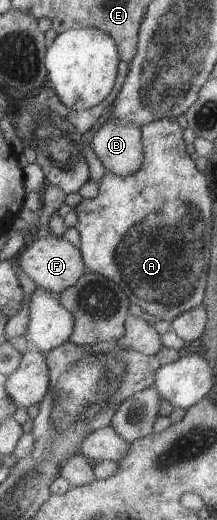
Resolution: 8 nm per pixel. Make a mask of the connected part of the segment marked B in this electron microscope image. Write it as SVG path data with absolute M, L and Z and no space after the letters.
M109 117L97 131L90 132L93 138L89 146L106 171L127 177L140 168L144 149L139 127Z

